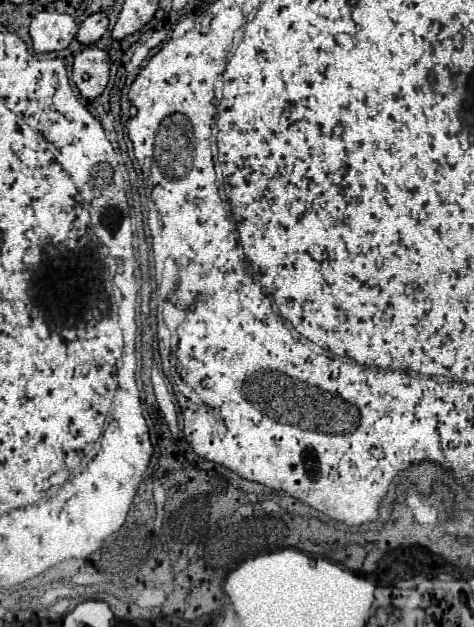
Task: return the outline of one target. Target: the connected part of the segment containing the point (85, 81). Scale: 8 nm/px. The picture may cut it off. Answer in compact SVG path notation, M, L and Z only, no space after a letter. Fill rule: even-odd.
M85 47L73 61L73 83L81 97L95 99L109 81L109 55L97 47Z

